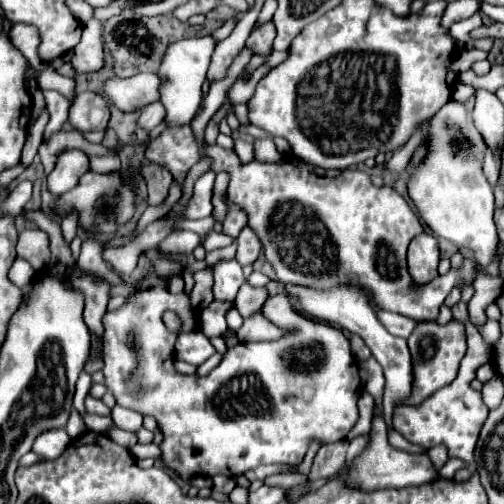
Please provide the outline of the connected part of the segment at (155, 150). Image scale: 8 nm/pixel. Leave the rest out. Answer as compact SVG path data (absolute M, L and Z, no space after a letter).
M188 125L162 131L160 137L150 141L146 147L146 159L158 165L166 165L172 171L174 179L180 183L184 181L186 171L200 159L200 155L202 149L196 145L192 129Z

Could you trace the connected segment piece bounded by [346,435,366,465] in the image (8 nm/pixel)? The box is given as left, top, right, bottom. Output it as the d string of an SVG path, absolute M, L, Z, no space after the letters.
M366 435L356 437L356 439L350 443L350 447L348 447L348 457L346 457L346 463L350 465L350 463L352 463L352 457L356 457L356 455L358 455L364 447L366 447Z

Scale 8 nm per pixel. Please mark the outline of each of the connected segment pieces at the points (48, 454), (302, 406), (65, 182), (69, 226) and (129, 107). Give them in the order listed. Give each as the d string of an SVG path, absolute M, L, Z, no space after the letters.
M48 429L46 433L40 433L32 445L32 451L44 459L56 459L62 455L62 451L70 445L70 437L66 429Z
M271 281L267 288L271 296L263 306L266 318L278 327L292 327L298 331L278 341L240 342L225 353L220 362L225 365L218 365L206 377L188 377L176 371L172 355L176 335L170 333L162 323L162 313L174 311L180 315L184 331L194 329L198 317L188 295L172 295L162 285L154 285L150 289L134 287L126 303L116 311L106 311L102 319L104 385L116 397L116 405L156 419L158 431L164 437L160 443L162 463L184 483L188 483L194 475L238 477L266 463L297 465L302 463L310 439L320 439L322 443L340 441L358 421L356 401L362 393L362 381L346 335L324 321L298 313L288 293L277 281Z
M70 149L64 151L54 170L47 176L47 187L50 193L62 195L76 187L80 177L90 169L90 159L84 151L80 149Z
M73 211L64 217L60 221L60 227L62 227L62 233L64 233L64 239L70 243L72 237L76 235L76 227L78 227L77 212Z
M138 73L130 79L110 77L104 83L106 99L120 111L140 111L144 105L158 101L156 73Z

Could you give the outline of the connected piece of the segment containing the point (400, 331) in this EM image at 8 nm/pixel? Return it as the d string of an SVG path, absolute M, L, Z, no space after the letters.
M376 311L376 315L388 333L392 333L396 337L404 337L404 339L412 333L412 327L416 327L416 323L418 323L418 321L412 321L404 315L388 313L388 311Z

